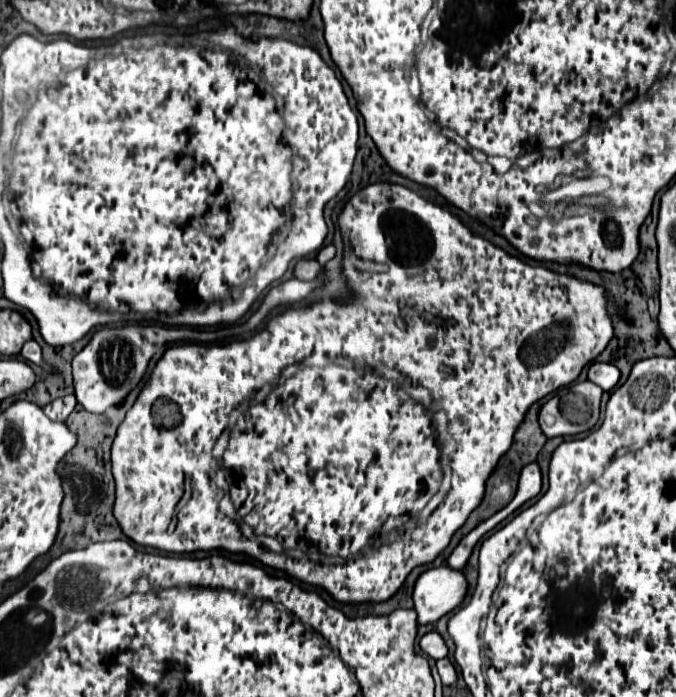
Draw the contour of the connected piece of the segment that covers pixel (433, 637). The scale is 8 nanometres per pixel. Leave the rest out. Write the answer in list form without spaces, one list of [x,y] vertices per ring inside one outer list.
[[[434,630],[428,632],[426,636],[422,636],[420,648],[422,648],[424,654],[428,654],[428,656],[434,658],[434,660],[440,660],[440,658],[444,658],[444,656],[448,654],[448,648],[446,648],[442,636],[440,636],[438,632],[434,632]]]

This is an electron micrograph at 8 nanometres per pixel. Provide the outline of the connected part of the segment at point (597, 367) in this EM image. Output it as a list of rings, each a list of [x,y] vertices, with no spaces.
[[[594,362],[588,368],[588,380],[598,384],[602,390],[612,390],[618,384],[618,380],[620,380],[620,370],[614,364]]]

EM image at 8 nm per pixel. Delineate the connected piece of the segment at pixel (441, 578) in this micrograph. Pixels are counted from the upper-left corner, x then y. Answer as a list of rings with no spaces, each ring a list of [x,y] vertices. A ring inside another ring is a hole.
[[[448,566],[432,568],[420,574],[412,594],[418,624],[434,624],[444,614],[458,608],[464,600],[466,588],[468,584],[464,574]]]

